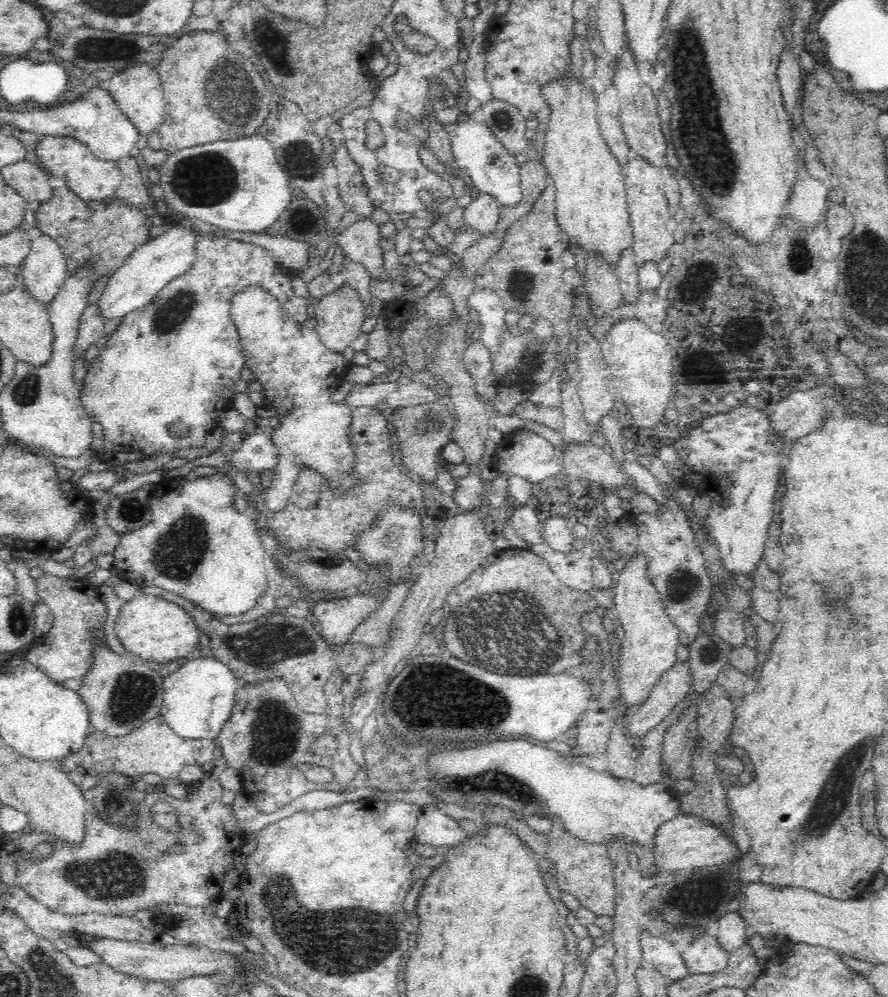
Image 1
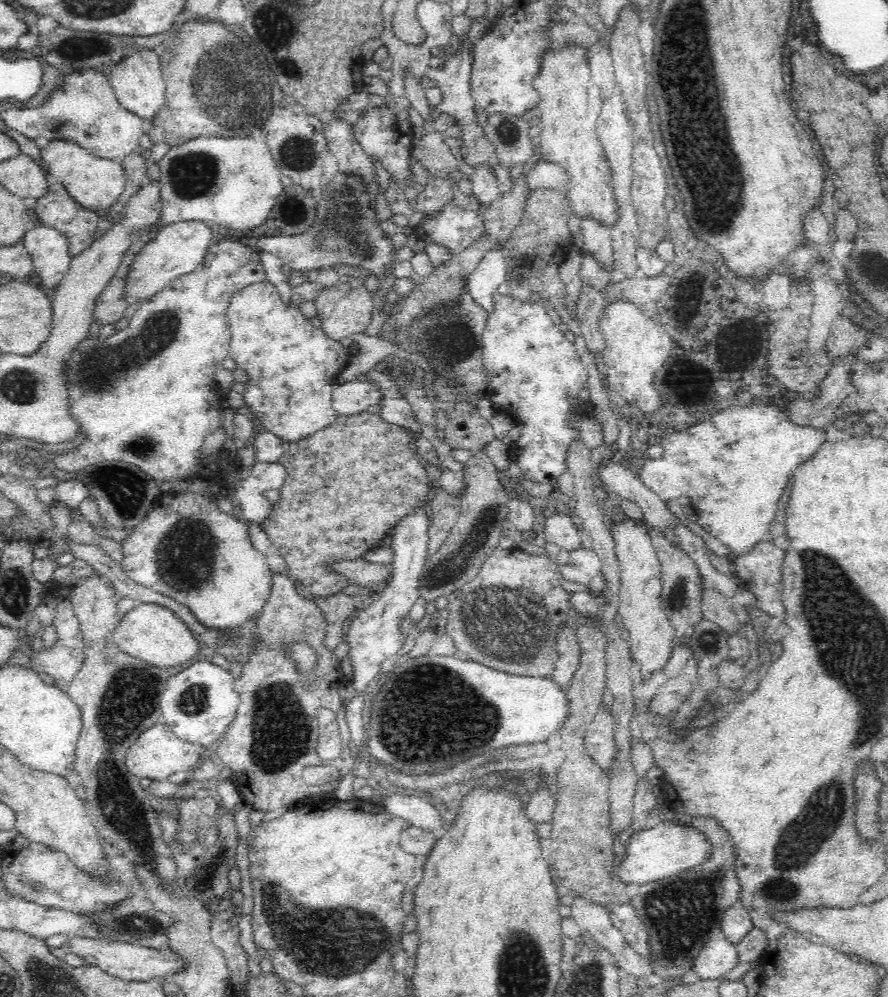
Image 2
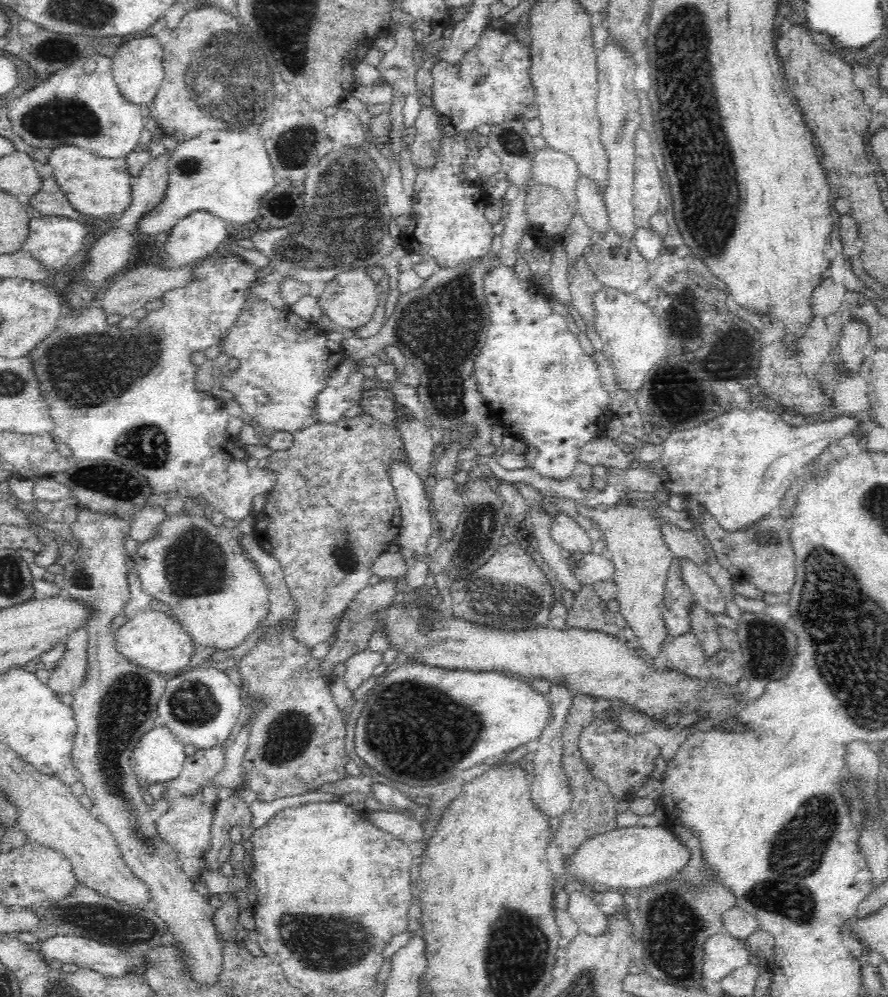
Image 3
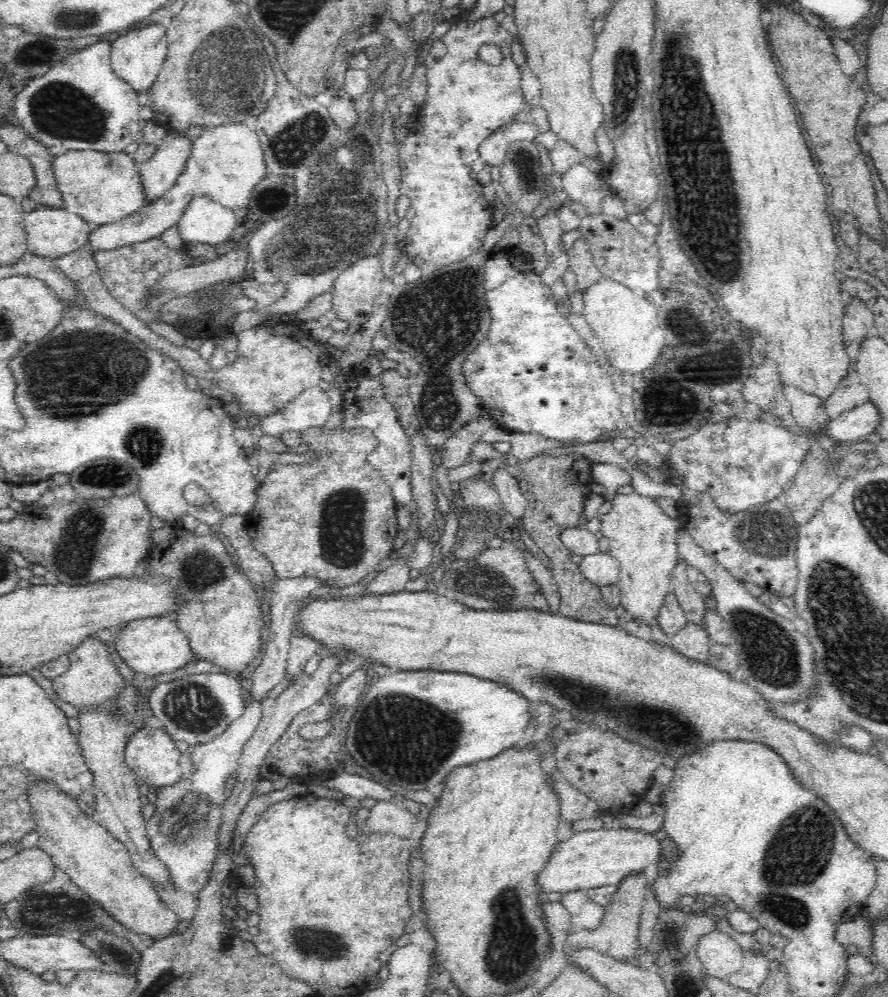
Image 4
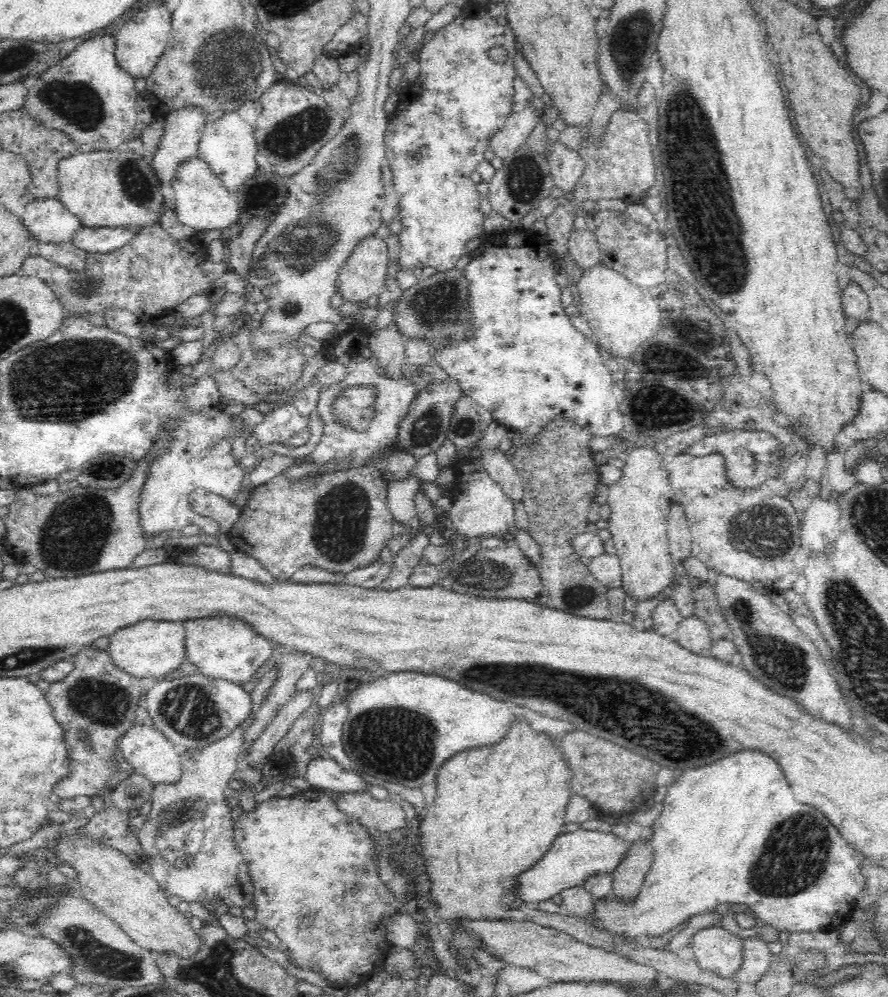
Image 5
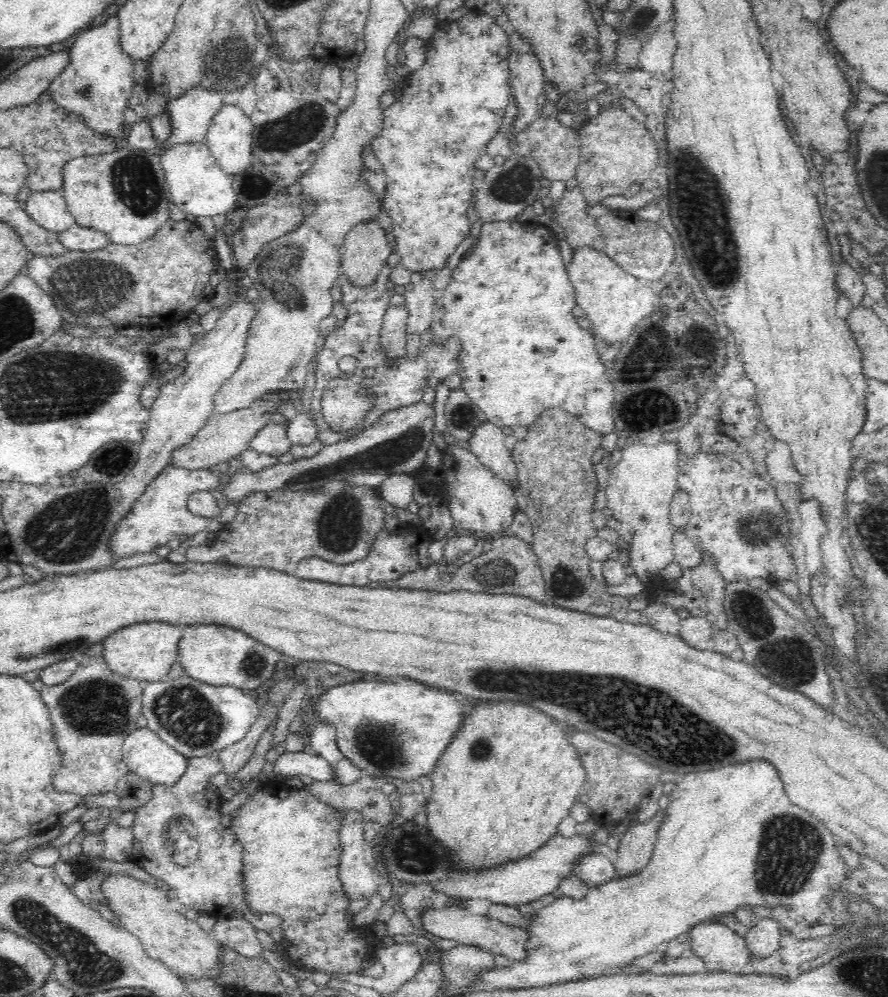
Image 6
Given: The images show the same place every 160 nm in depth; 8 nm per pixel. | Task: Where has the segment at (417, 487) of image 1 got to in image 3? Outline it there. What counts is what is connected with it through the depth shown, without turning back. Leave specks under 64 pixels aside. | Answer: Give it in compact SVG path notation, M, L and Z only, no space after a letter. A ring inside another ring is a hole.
M362 413L355 418L342 417L334 422L322 422L301 430L293 434L294 444L286 451L277 451L270 454L268 458L264 458L254 464L261 469L272 469L276 471L276 484L270 492L268 492L267 502L264 508L254 517L254 528L252 535L260 546L282 565L284 578L289 587L289 592L294 599L295 604L299 608L298 622L294 626L294 637L306 645L313 648L319 642L328 641L330 636L336 630L336 623L341 620L343 612L349 606L350 601L358 595L359 591L370 586L371 564L374 559L377 559L382 553L389 550L390 544L396 538L400 528L401 521L401 506L396 489L393 485L393 479L389 475L390 466L395 463L402 463L410 467L410 457L406 451L405 441L402 439L402 432L398 427L389 427L388 425L378 422L372 415Z

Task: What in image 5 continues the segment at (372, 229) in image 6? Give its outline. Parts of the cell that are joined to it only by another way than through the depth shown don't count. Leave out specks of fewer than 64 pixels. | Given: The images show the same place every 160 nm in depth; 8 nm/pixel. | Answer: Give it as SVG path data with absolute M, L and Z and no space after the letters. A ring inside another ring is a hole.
M383 234L366 238L341 268L337 290L342 299L362 304L385 290L388 249Z

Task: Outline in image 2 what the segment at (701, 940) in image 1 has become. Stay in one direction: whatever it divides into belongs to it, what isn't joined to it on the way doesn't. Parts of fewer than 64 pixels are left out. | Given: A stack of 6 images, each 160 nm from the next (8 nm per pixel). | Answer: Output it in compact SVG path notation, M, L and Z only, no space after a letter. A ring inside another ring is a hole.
M719 931L699 949L698 956L694 957L691 972L701 979L714 980L737 966L737 958L735 944L732 944Z

